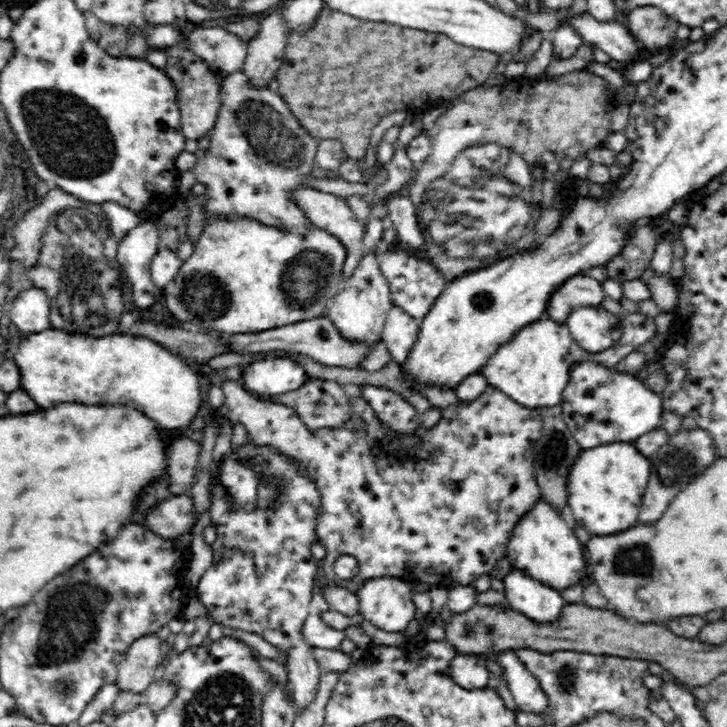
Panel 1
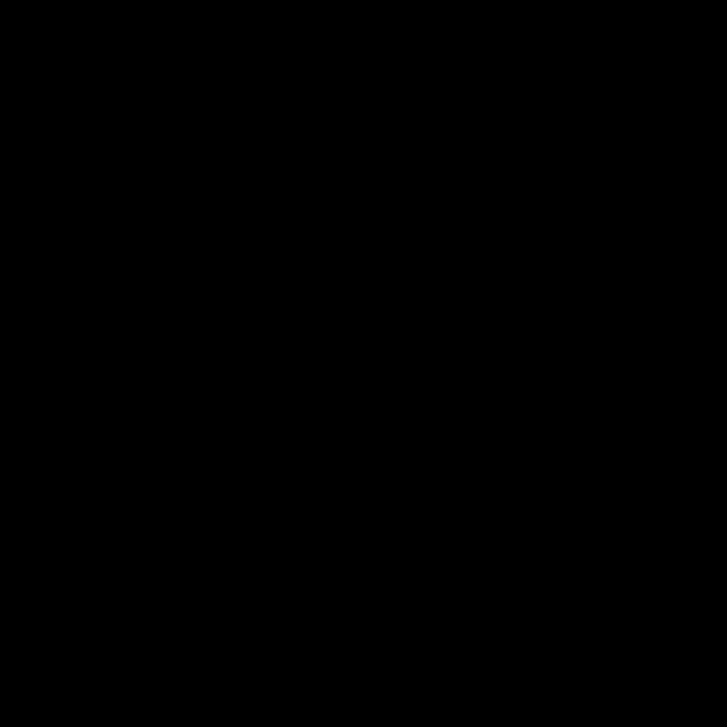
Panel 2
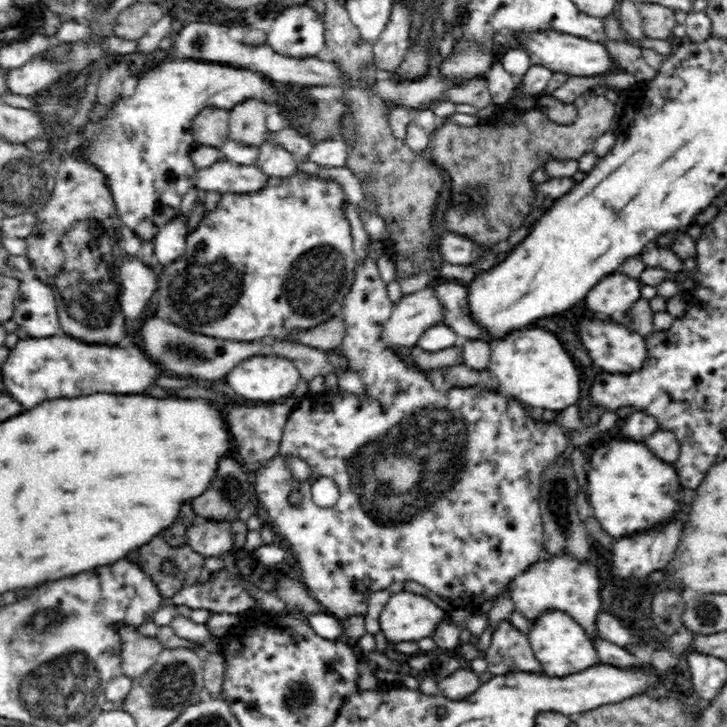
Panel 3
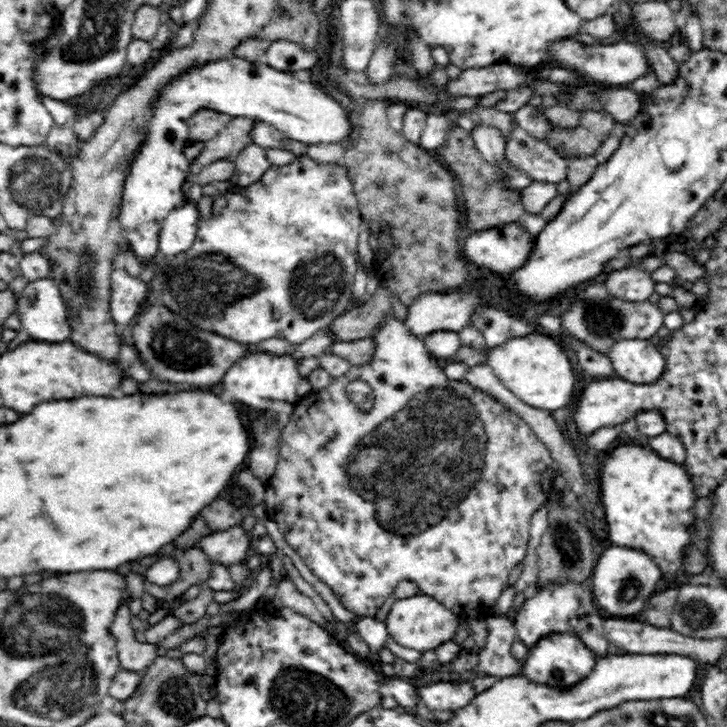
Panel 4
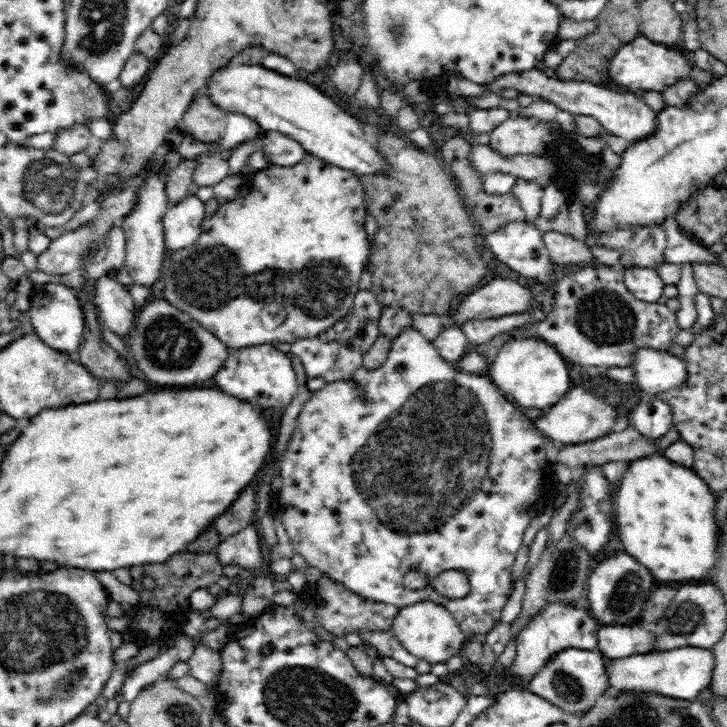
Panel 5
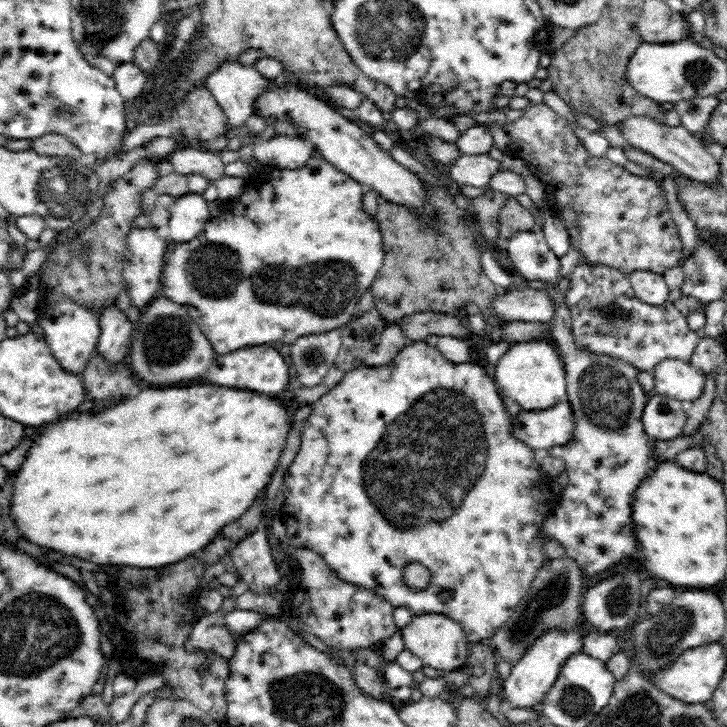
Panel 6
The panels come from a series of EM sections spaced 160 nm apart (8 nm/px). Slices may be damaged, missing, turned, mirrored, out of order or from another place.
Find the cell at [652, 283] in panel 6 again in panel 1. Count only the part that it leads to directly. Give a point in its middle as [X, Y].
[579, 292]

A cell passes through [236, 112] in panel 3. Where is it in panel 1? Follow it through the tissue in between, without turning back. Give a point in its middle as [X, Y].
[264, 54]

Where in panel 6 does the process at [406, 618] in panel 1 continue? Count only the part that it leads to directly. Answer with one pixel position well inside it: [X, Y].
[439, 641]

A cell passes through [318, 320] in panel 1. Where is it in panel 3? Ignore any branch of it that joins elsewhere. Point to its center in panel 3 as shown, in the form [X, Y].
[417, 312]

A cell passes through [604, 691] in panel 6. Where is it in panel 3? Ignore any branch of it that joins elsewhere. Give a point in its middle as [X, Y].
[560, 644]

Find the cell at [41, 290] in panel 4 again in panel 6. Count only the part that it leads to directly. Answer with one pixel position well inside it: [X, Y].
[72, 330]

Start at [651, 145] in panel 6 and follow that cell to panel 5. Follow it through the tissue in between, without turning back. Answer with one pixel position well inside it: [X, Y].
[626, 115]

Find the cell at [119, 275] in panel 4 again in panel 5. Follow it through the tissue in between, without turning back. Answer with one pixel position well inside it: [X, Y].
[114, 303]

